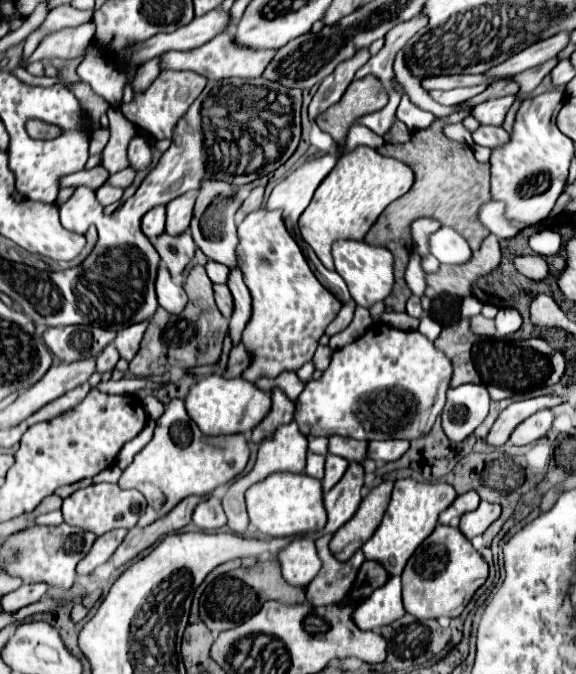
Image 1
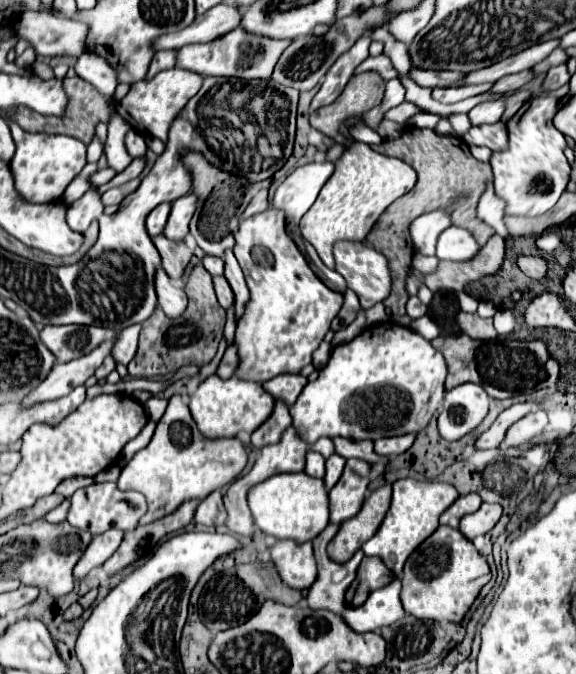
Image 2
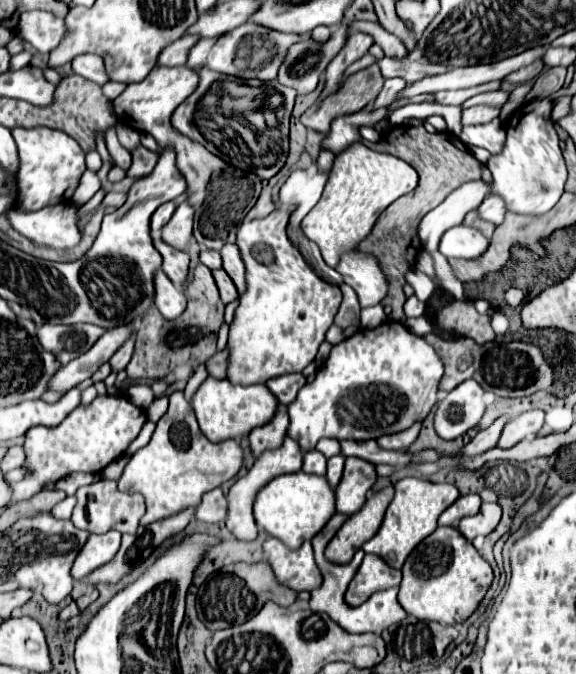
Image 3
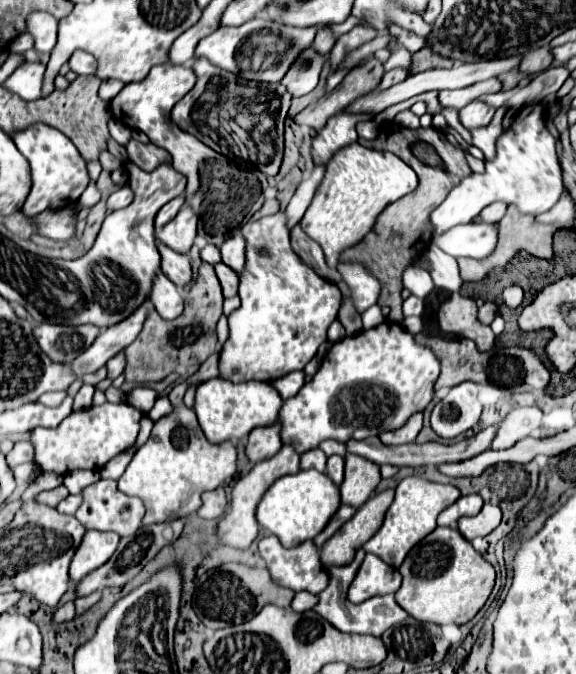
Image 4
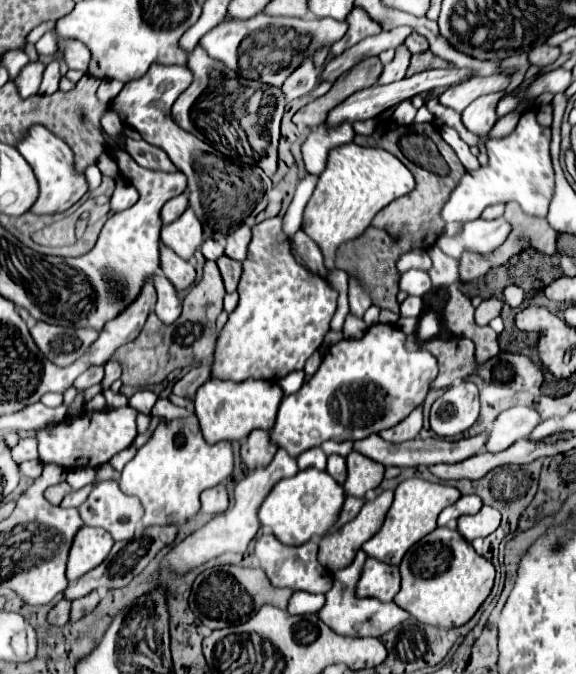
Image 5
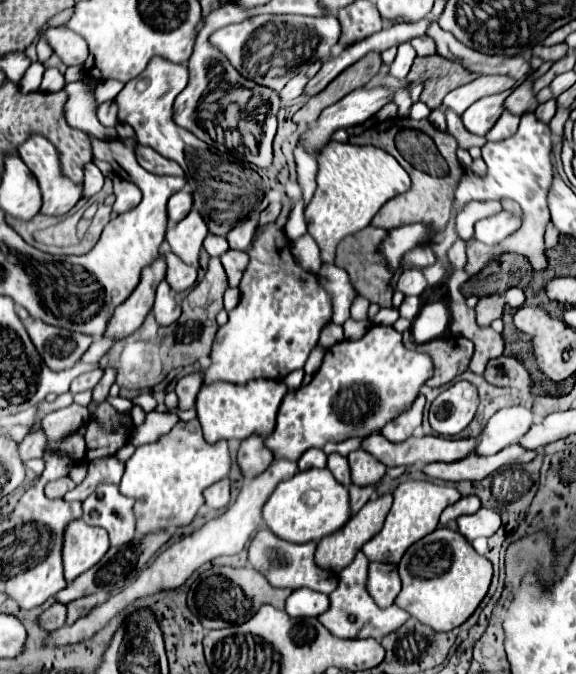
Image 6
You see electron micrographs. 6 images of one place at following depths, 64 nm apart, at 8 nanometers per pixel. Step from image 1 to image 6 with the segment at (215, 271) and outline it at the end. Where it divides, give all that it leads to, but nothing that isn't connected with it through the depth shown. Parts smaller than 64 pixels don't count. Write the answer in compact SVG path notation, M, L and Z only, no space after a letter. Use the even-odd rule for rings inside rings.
M208 234L206 240L204 240L204 250L206 250L212 258L216 258L216 256L222 256L222 254L228 250L228 242L226 242L226 238Z

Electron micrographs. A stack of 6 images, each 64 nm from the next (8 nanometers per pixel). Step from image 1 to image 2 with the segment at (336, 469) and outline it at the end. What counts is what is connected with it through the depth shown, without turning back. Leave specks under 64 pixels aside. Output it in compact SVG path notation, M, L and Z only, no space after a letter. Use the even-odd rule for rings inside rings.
M332 454L328 460L326 460L326 476L324 476L324 484L328 490L334 488L334 484L340 480L342 476L342 470L346 466L346 460L338 454Z

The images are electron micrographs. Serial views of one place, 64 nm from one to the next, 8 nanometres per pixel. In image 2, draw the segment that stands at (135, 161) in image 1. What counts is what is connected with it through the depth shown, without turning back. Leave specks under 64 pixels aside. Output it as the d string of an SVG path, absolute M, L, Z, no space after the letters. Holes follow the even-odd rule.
M130 130L126 134L126 150L132 158L144 158L146 152L148 152L148 146L146 146L146 140L140 132L136 130Z

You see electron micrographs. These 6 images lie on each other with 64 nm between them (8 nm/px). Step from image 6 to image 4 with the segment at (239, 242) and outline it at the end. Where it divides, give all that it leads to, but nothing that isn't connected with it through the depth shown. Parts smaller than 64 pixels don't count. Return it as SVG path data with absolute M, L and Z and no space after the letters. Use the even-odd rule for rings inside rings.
M234 234L228 242L222 244L220 252L222 252L222 262L226 266L232 266L232 270L236 270L236 274L242 276L242 272L244 272L244 238L240 234Z

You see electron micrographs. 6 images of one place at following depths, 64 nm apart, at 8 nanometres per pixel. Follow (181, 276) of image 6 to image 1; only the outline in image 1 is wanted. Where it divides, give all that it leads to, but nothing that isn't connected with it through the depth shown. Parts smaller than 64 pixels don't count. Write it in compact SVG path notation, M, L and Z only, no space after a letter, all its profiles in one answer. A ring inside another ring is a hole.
M188 230L180 236L170 236L164 232L158 238L154 238L154 248L158 250L160 258L166 262L170 274L178 276L184 272L188 262L194 258L196 244Z

